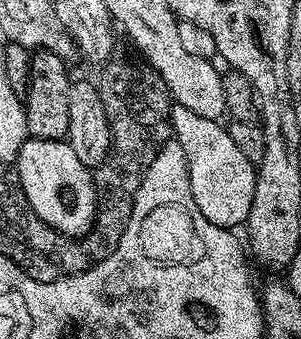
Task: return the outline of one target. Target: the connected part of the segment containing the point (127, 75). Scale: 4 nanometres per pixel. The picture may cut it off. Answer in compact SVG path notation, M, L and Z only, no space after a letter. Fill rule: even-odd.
M111 59L105 62L103 71L99 77L96 77L100 103L104 103L104 115L108 115L110 124L110 154L108 154L101 165L93 170L94 191L96 194L96 208L94 210L94 225L90 232L84 237L73 238L65 237L55 229L47 228L46 233L42 233L34 241L34 253L38 256L38 262L35 263L33 274L46 279L68 277L71 273L82 273L86 269L91 269L96 263L108 259L112 251L120 243L124 235L124 227L128 227L128 219L132 215L132 207L136 199L136 191L156 155L164 148L166 142L171 140L172 130L170 128L170 105L168 97L161 88L153 89L142 77L134 77L134 69L126 61L117 61Z

